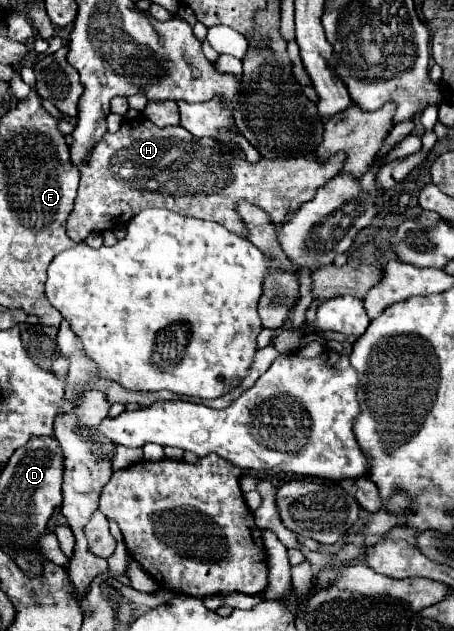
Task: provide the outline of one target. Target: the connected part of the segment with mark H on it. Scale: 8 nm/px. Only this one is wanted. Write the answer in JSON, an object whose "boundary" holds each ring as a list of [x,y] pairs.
{"boundary":[[[147,117],[127,119],[123,121],[119,131],[105,133],[103,139],[91,151],[87,163],[79,167],[81,171],[79,195],[75,199],[75,209],[67,219],[67,235],[75,243],[81,243],[93,231],[101,233],[117,229],[119,221],[127,223],[143,209],[165,207],[175,213],[185,213],[191,217],[221,223],[229,231],[245,237],[247,229],[235,211],[235,201],[245,199],[253,205],[259,205],[273,219],[273,223],[281,223],[289,211],[295,211],[303,203],[311,201],[315,197],[315,191],[323,187],[329,179],[333,179],[337,173],[341,173],[341,169],[343,169],[343,155],[335,155],[335,159],[327,159],[327,163],[319,163],[319,159],[315,157],[309,159],[299,157],[299,159],[279,159],[279,161],[261,159],[259,163],[251,165],[245,159],[241,159],[241,155],[231,153],[219,143],[213,143],[213,139],[191,137],[181,125],[161,129],[155,123],[151,123]]]}

